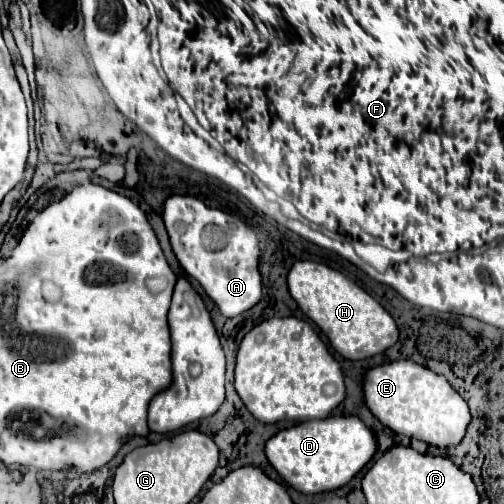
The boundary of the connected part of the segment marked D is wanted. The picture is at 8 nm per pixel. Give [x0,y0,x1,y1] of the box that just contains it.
[266,416,376,494]

